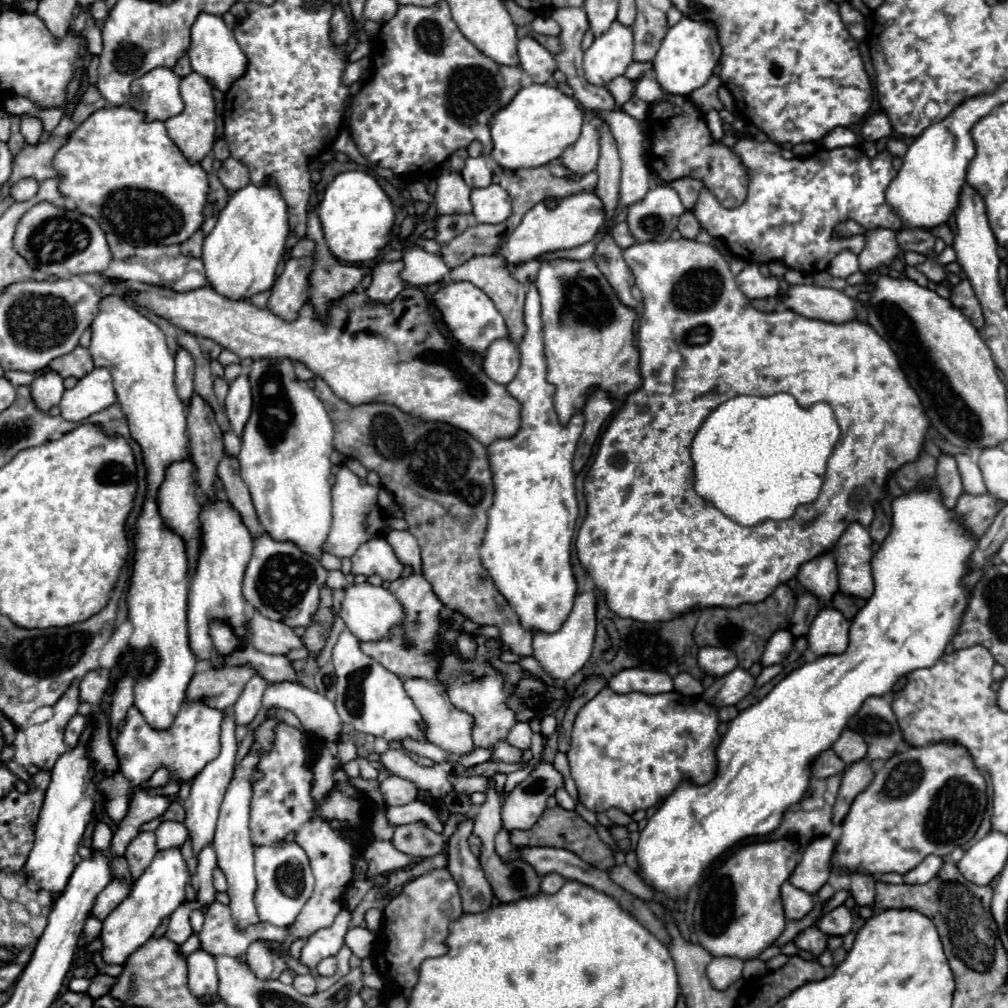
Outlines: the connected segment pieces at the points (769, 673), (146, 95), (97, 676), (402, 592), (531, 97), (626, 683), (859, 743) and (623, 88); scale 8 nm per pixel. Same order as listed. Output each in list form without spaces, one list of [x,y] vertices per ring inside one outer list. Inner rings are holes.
[[[773,665],[769,667],[763,667],[761,673],[756,678],[755,689],[757,690],[764,684],[768,683],[774,677],[779,675],[783,671],[782,665]]]
[[[155,68],[131,84],[131,108],[145,114],[147,122],[173,118],[183,112],[179,78],[169,68]]]
[[[105,668],[93,670],[81,680],[79,698],[81,702],[89,702],[91,706],[97,706],[105,698],[105,692],[109,690],[109,686],[111,686],[111,670],[105,670]]]
[[[411,574],[407,578],[397,578],[391,582],[389,590],[395,594],[395,598],[403,606],[403,622],[395,628],[391,628],[391,634],[379,642],[361,642],[361,650],[381,662],[387,670],[397,674],[399,678],[427,678],[427,680],[439,680],[439,666],[443,660],[441,642],[455,642],[457,652],[463,660],[475,658],[477,642],[473,636],[463,634],[455,626],[445,626],[441,618],[443,602],[439,602],[437,594],[431,590],[431,584],[421,574]]]
[[[549,84],[523,86],[515,98],[493,116],[491,138],[497,164],[509,170],[543,166],[563,154],[567,146],[573,146],[581,134],[583,110],[575,98]]]
[[[635,668],[635,670],[621,670],[609,680],[607,686],[617,694],[627,694],[627,692],[665,694],[667,690],[673,690],[673,680],[665,672]]]
[[[843,730],[839,740],[833,744],[835,754],[839,754],[839,758],[851,766],[853,762],[859,762],[867,756],[867,744],[863,742],[863,738],[853,732],[853,730]]]
[[[617,76],[615,80],[611,80],[607,84],[607,88],[609,88],[609,92],[615,96],[615,100],[619,104],[627,102],[633,96],[633,82],[629,78],[625,78],[625,76]]]

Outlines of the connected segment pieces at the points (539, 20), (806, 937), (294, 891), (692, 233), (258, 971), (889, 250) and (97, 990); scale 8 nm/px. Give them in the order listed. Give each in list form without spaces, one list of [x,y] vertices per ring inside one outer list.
[[[537,16],[531,22],[531,28],[537,34],[547,34],[547,36],[557,36],[559,34],[559,26],[557,26],[557,22],[551,16]]]
[[[811,926],[795,938],[795,946],[801,948],[801,950],[811,952],[813,956],[821,956],[827,948],[827,936],[817,926]]]
[[[295,842],[285,844],[285,846],[281,844],[257,846],[255,848],[255,874],[257,874],[255,904],[257,904],[259,920],[273,926],[289,926],[313,892],[313,874],[309,868],[307,854]]]
[[[685,210],[683,212],[683,218],[679,218],[679,226],[677,230],[681,232],[683,238],[689,238],[689,240],[695,240],[699,230],[701,230],[701,224],[697,222],[697,218],[693,216],[693,210]]]
[[[255,940],[247,948],[247,964],[253,970],[257,978],[263,980],[277,980],[283,970],[287,970],[287,964],[271,954],[271,948],[263,940]]]
[[[873,228],[865,232],[865,248],[859,254],[859,266],[863,272],[881,264],[889,264],[899,254],[895,232],[889,228]]]
[[[97,974],[93,980],[91,980],[91,986],[89,986],[89,994],[97,1000],[99,996],[105,996],[111,992],[111,988],[115,986],[117,978],[115,976],[109,976],[109,974]]]

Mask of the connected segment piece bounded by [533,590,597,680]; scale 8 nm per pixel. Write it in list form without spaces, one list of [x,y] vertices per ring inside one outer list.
[[[597,590],[581,592],[577,594],[573,610],[559,632],[555,634],[537,632],[533,636],[533,656],[539,660],[543,670],[547,670],[553,678],[567,680],[575,672],[579,672],[589,660],[593,650],[593,638],[595,638],[595,610],[597,610]]]

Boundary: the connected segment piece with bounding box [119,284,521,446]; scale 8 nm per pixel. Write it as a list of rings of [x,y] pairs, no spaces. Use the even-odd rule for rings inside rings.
[[[153,284],[147,290],[123,288],[119,290],[119,294],[123,294],[123,298],[129,296],[135,302],[135,306],[147,308],[149,312],[169,320],[173,326],[177,326],[183,332],[215,340],[223,348],[235,352],[239,358],[299,360],[317,376],[321,376],[339,398],[343,398],[353,406],[365,402],[389,402],[401,408],[403,412],[419,416],[423,420],[447,422],[455,428],[461,428],[469,432],[473,438],[477,438],[483,446],[489,446],[499,438],[513,438],[519,432],[521,426],[519,402],[511,398],[511,394],[507,394],[505,386],[499,386],[497,382],[487,378],[487,374],[481,370],[473,354],[469,354],[459,342],[443,336],[427,296],[417,288],[405,288],[399,294],[399,298],[395,298],[387,306],[367,306],[363,290],[349,294],[337,306],[331,308],[331,318],[327,326],[315,318],[311,304],[305,304],[301,308],[299,318],[295,322],[285,322],[275,314],[271,314],[267,308],[263,310],[255,308],[247,300],[229,300],[213,292],[209,286],[189,290],[189,292],[177,292],[169,286]]]

